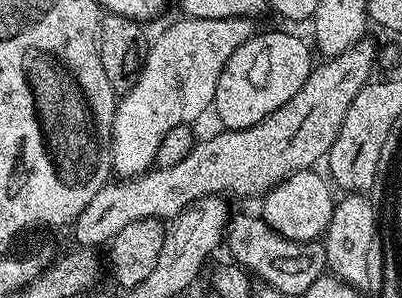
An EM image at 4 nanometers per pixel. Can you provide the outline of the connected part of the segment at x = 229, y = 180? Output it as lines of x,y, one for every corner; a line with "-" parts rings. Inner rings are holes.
362,39
354,43
354,47
350,47
342,55
321,60
321,65
319,62
308,72
306,83
302,83
298,95
282,103
278,111
266,115
266,119
262,119
257,125
245,129
224,129
213,137
206,138
205,141
204,138
197,140
190,155
186,155
182,163
174,163
174,167
165,169
153,167
139,177
116,179
103,185
98,195
90,199
82,215
78,215
75,219
74,230
76,229
77,241
75,244
80,247
107,246
112,236
122,231
122,227
126,227
126,223
151,217
174,218
190,203
203,197
227,195
229,198
256,196
259,198
290,175
300,173
304,169
312,169
315,161
323,162
342,127
342,119
346,119
346,111
350,111
350,103
354,103
358,91
362,91
364,86
373,80
372,67
375,68
378,63
378,45
368,40

